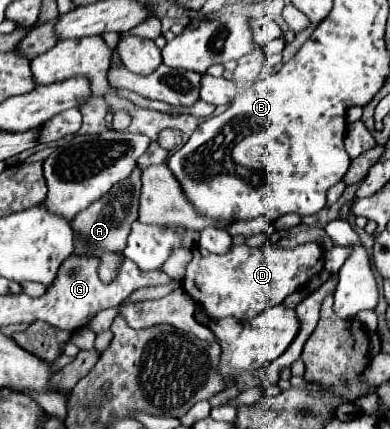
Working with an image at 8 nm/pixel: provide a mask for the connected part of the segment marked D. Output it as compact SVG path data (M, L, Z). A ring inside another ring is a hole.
M316 242L300 244L296 248L282 248L276 244L250 248L242 244L242 246L232 246L226 254L210 254L202 248L192 248L192 260L186 266L182 288L196 304L200 304L200 308L204 308L204 312L209 317L209 324L212 320L235 318L242 323L243 330L244 323L250 321L250 318L254 318L256 314L260 314L270 306L282 304L286 296L300 290L312 276L320 274L322 266L324 266L324 250Z

